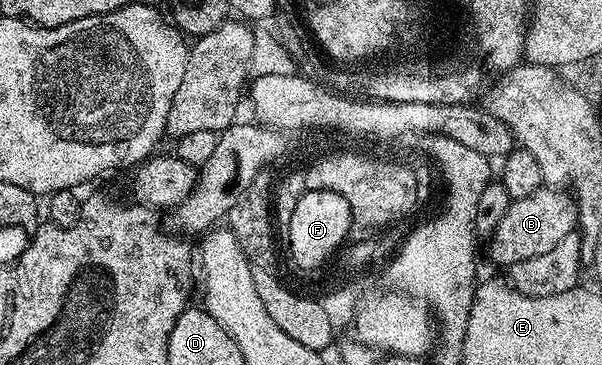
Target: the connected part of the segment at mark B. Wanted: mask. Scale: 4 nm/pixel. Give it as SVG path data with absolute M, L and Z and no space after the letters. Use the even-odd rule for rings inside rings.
M543 186L538 189L535 196L520 198L510 203L508 214L504 214L504 218L500 218L496 230L488 237L490 256L496 263L503 264L503 266L524 262L524 258L536 258L536 254L544 254L548 250L552 250L552 246L556 246L556 242L560 242L560 238L564 238L564 234L575 231L577 222L578 206L573 195L566 190L555 190L553 187Z

